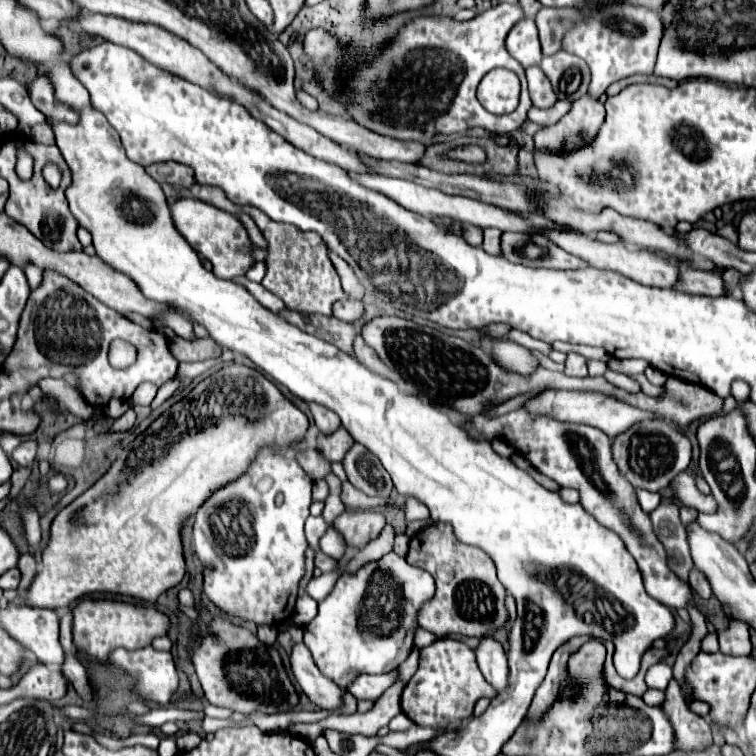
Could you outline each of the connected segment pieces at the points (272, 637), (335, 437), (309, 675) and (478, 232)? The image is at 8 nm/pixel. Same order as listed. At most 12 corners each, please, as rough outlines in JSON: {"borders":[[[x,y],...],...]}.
{"borders":[[[258,626],[259,640],[272,646],[279,631],[276,626]],[[344,428],[324,436],[318,432],[316,450],[330,462],[342,462],[354,440]],[[304,642],[290,666],[302,692],[320,708],[338,708],[342,694],[322,678]],[[462,226],[460,234],[472,246],[482,244],[482,228]]]}

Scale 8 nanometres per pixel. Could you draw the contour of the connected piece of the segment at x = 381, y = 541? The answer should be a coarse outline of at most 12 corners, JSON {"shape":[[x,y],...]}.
{"shape":[[386,524],[346,565],[356,572],[362,565],[378,561],[393,549],[396,534]]}

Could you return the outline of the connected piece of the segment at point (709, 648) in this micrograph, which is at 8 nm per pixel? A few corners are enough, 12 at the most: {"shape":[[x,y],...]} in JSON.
{"shape":[[714,630],[702,638],[702,652],[718,650],[718,636]]}

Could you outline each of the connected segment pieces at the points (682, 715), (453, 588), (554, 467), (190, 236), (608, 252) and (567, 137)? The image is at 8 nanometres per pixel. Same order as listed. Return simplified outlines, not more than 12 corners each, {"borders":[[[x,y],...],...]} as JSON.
{"borders":[[[672,678],[660,708],[674,730],[676,750],[706,750],[710,722],[690,712]],[[430,524],[408,564],[436,580],[418,624],[492,636],[508,622],[490,556]],[[524,408],[478,414],[474,438],[500,434],[538,472],[622,538],[652,598],[694,600],[618,474],[602,430]],[[198,198],[172,204],[176,228],[218,278],[244,276],[244,224]],[[554,232],[554,240],[590,266],[644,286],[672,288],[678,268],[622,242]],[[584,94],[552,126],[534,134],[536,148],[572,150],[590,142],[604,104]]]}

